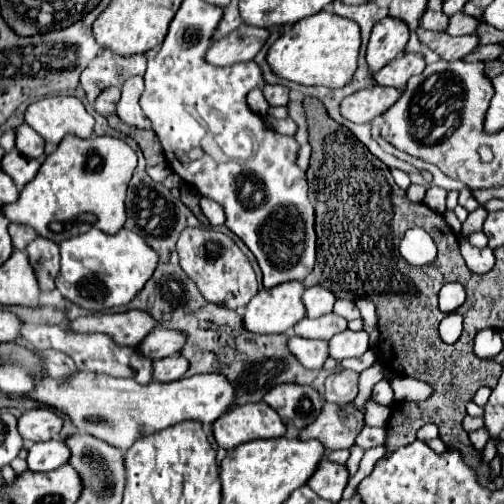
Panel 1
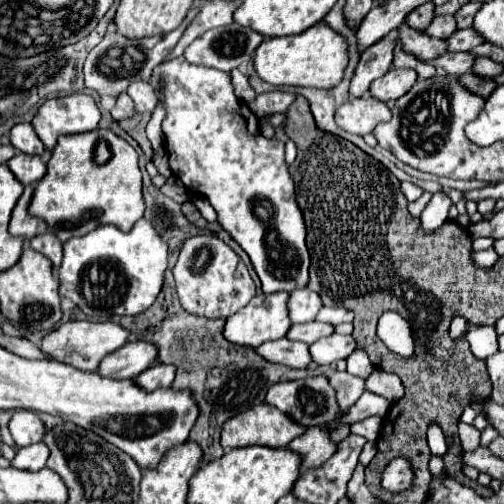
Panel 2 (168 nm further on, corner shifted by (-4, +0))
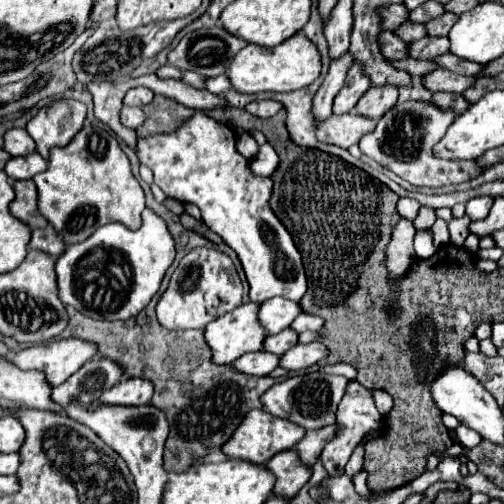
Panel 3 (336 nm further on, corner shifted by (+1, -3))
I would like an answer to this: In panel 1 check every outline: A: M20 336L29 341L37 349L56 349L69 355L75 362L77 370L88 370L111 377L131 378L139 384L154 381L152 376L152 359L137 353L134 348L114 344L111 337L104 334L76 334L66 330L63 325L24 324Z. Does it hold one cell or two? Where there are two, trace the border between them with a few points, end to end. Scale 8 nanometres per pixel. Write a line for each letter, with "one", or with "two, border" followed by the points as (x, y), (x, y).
A: one

